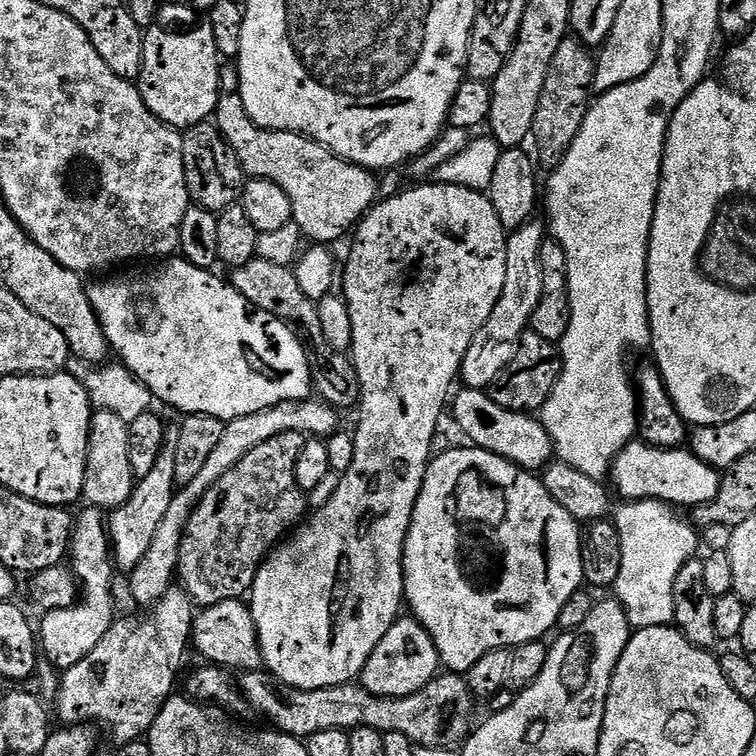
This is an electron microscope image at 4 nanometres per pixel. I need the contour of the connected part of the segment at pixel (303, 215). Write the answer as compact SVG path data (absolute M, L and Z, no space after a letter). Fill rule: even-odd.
M224 66L220 69L220 101L214 113L216 129L224 136L225 142L232 147L235 163L240 163L239 171L245 177L257 180L269 180L282 190L286 190L286 198L290 198L292 207L292 224L300 227L304 236L320 246L332 246L335 240L351 233L363 220L364 215L372 209L378 200L378 180L369 169L359 168L341 156L335 156L331 150L324 148L316 140L300 135L299 132L270 132L253 124L244 113L242 98L238 91L238 72L235 67Z

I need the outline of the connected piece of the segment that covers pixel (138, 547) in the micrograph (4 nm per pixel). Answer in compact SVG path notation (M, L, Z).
M169 429L162 454L158 456L158 461L150 470L149 474L142 480L137 481L137 486L133 490L131 497L122 507L116 509L108 518L108 535L111 543L111 555L115 567L124 574L130 574L137 568L150 548L151 539L158 530L158 525L162 522L163 515L170 508L170 503L177 491L178 485L175 475L175 451L177 432L176 429Z

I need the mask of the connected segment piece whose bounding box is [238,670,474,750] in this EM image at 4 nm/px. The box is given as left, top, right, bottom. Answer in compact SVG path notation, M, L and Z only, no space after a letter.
M267 671L246 672L239 677L238 683L249 709L253 708L264 720L269 720L271 727L278 732L284 732L287 736L307 738L319 731L353 730L366 726L380 733L397 732L404 734L409 742L417 749L421 748L453 748L459 749L468 740L474 731L472 724L472 704L474 697L468 689L468 681L460 674L440 674L435 680L430 681L422 690L418 690L409 696L402 698L382 698L370 694L359 683L349 682L319 688L318 690L302 690L281 686Z

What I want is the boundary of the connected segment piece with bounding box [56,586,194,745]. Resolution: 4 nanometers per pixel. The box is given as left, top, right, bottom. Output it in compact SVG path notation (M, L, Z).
M173 586L145 612L148 613L141 620L117 619L86 658L62 672L60 689L56 692L56 712L65 725L95 724L105 733L108 731L117 745L147 737L154 718L158 718L164 703L177 691L176 679L180 676L184 655L190 652L194 605L183 588Z

